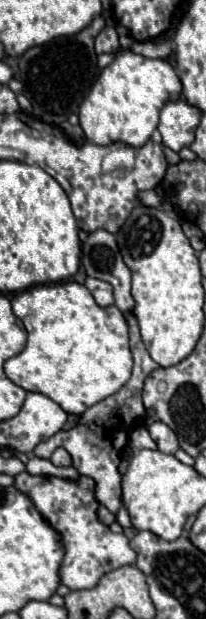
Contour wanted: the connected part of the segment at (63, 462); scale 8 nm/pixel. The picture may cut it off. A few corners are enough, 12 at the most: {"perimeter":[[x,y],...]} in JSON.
{"perimeter":[[57,448],[49,460],[55,466],[71,466],[65,448]]}

